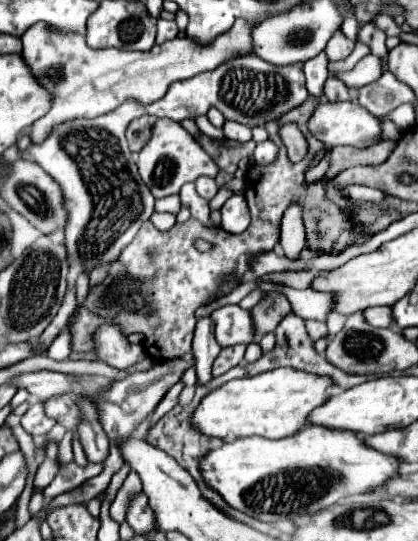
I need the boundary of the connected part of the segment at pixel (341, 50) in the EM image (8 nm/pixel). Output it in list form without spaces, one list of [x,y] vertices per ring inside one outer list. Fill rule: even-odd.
[[[339,30],[339,32],[335,32],[335,36],[329,40],[325,52],[327,52],[329,60],[343,60],[343,58],[347,58],[347,56],[353,52],[353,48],[355,48],[355,42],[349,40],[349,38],[345,38],[343,32]]]

